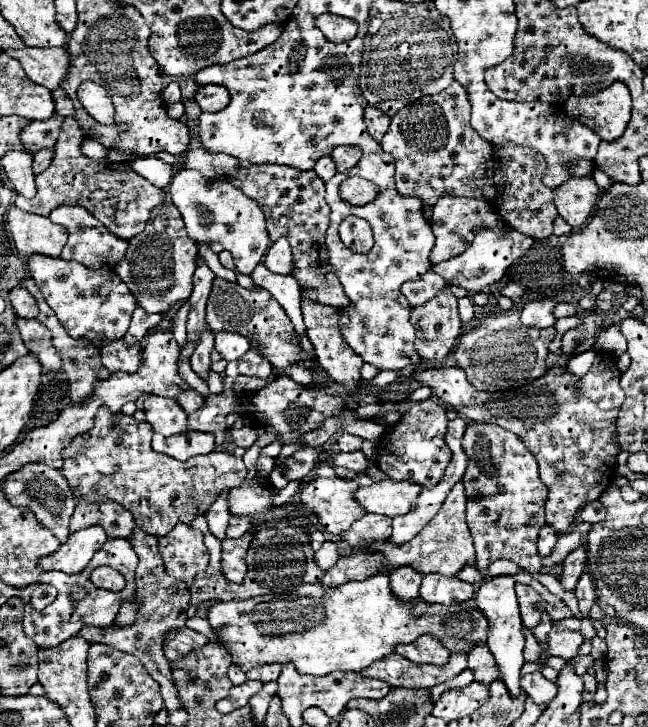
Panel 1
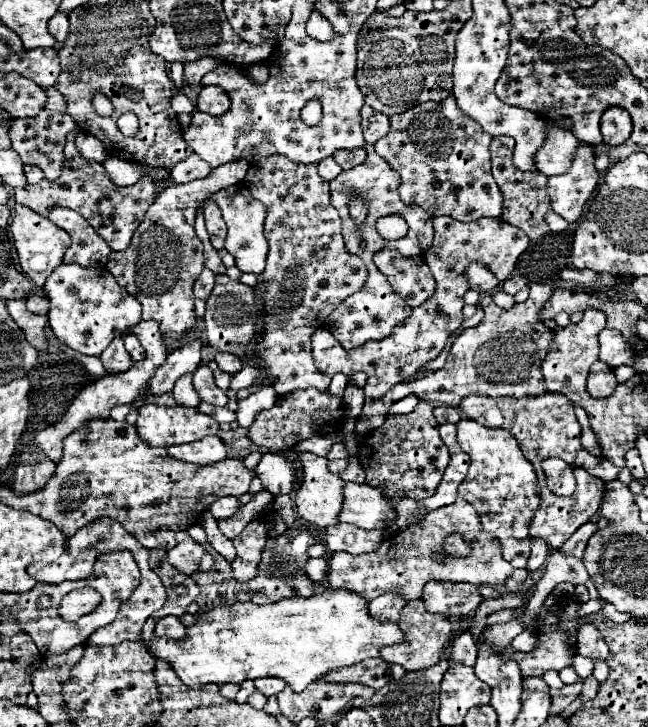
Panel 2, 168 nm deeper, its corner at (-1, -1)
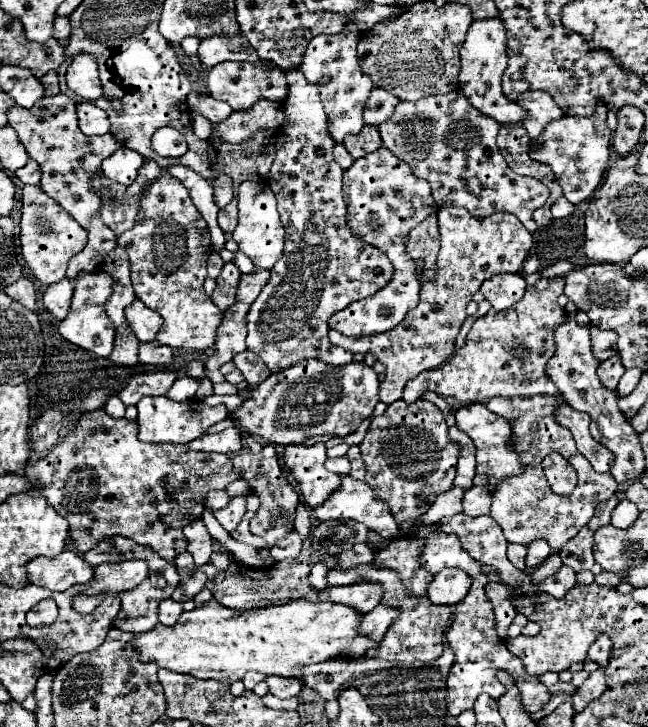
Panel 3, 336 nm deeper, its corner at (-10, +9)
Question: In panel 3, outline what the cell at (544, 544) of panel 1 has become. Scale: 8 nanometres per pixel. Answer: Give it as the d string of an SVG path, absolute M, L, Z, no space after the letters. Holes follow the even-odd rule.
M543 539L533 541L533 543L527 547L525 565L527 565L527 567L539 567L549 555L551 555L551 547L547 545L547 541L543 541Z

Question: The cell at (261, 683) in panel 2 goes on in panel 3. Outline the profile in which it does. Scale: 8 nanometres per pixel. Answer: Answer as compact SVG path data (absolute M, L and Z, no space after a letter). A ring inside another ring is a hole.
M267 677L265 679L269 685L269 693L273 693L279 699L289 699L289 697L297 697L303 689L303 685L297 679L287 679L287 677Z

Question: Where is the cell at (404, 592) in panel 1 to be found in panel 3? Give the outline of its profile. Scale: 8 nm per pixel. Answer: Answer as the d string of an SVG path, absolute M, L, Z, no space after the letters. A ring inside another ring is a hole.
M377 605L371 613L363 615L363 621L359 623L359 633L363 633L365 637L375 637L375 641L381 641L391 621L397 615L399 615L397 609L387 607L387 605Z

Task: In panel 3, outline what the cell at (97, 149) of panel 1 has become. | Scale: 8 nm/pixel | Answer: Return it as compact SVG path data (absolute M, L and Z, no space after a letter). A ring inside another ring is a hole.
M77 103L77 119L79 127L85 135L105 135L109 133L107 113L93 103Z

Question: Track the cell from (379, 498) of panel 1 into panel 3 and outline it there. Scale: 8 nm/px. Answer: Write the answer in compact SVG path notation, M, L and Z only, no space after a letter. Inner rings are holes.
M343 475L339 489L335 489L335 493L331 493L331 497L327 497L327 501L323 505L319 505L319 509L313 509L313 517L317 521L353 519L353 521L359 521L359 523L367 525L369 529L375 529L387 541L391 541L391 539L395 539L399 535L399 527L395 525L395 519L391 517L387 505L383 501L375 499L373 489L365 481L357 481L357 479L349 477L349 475Z

